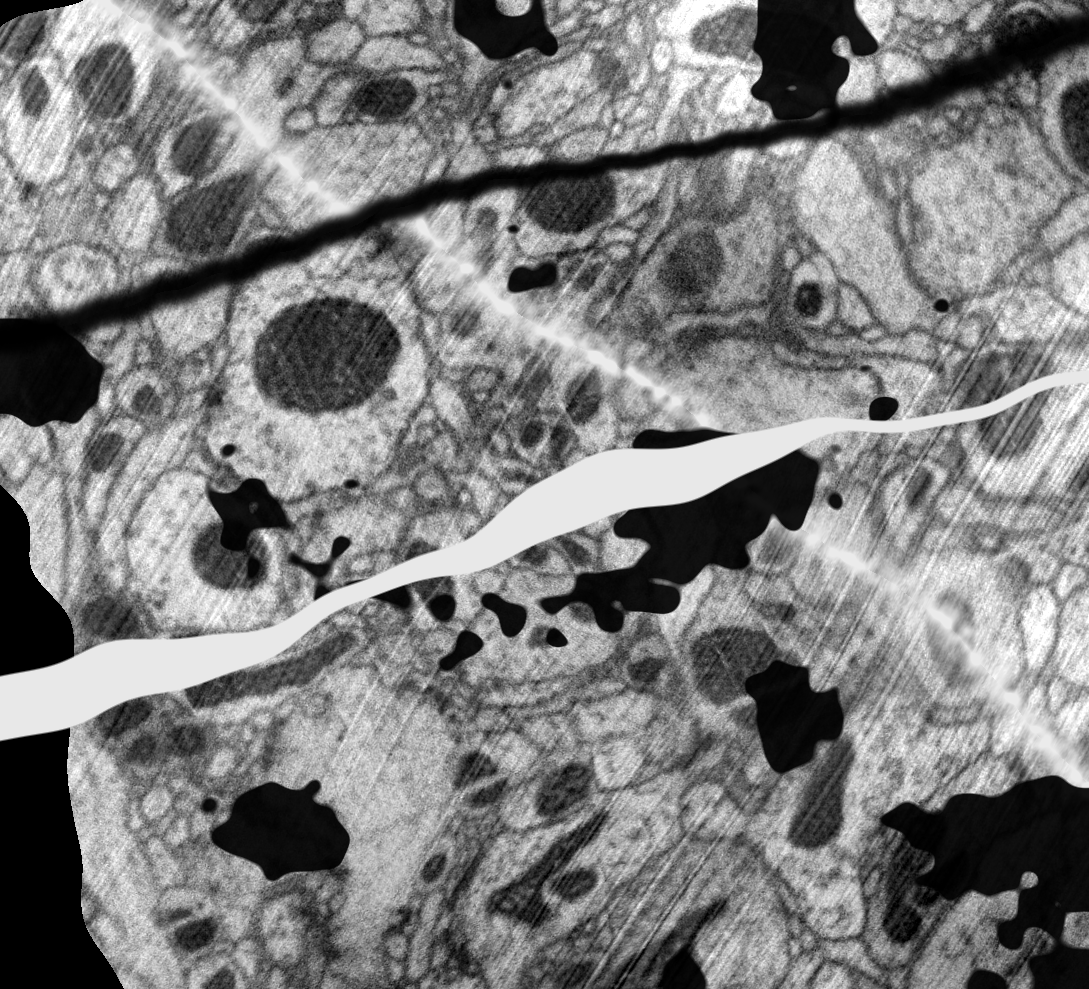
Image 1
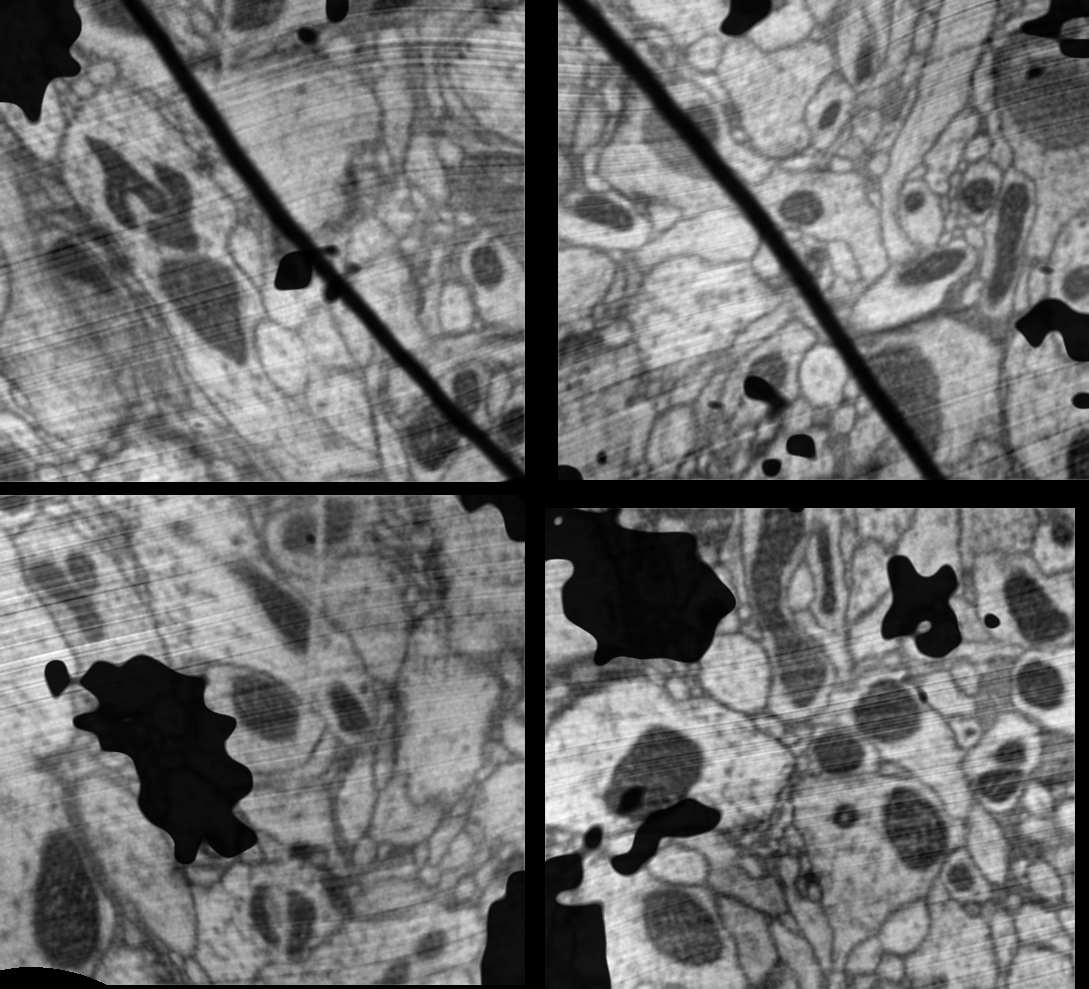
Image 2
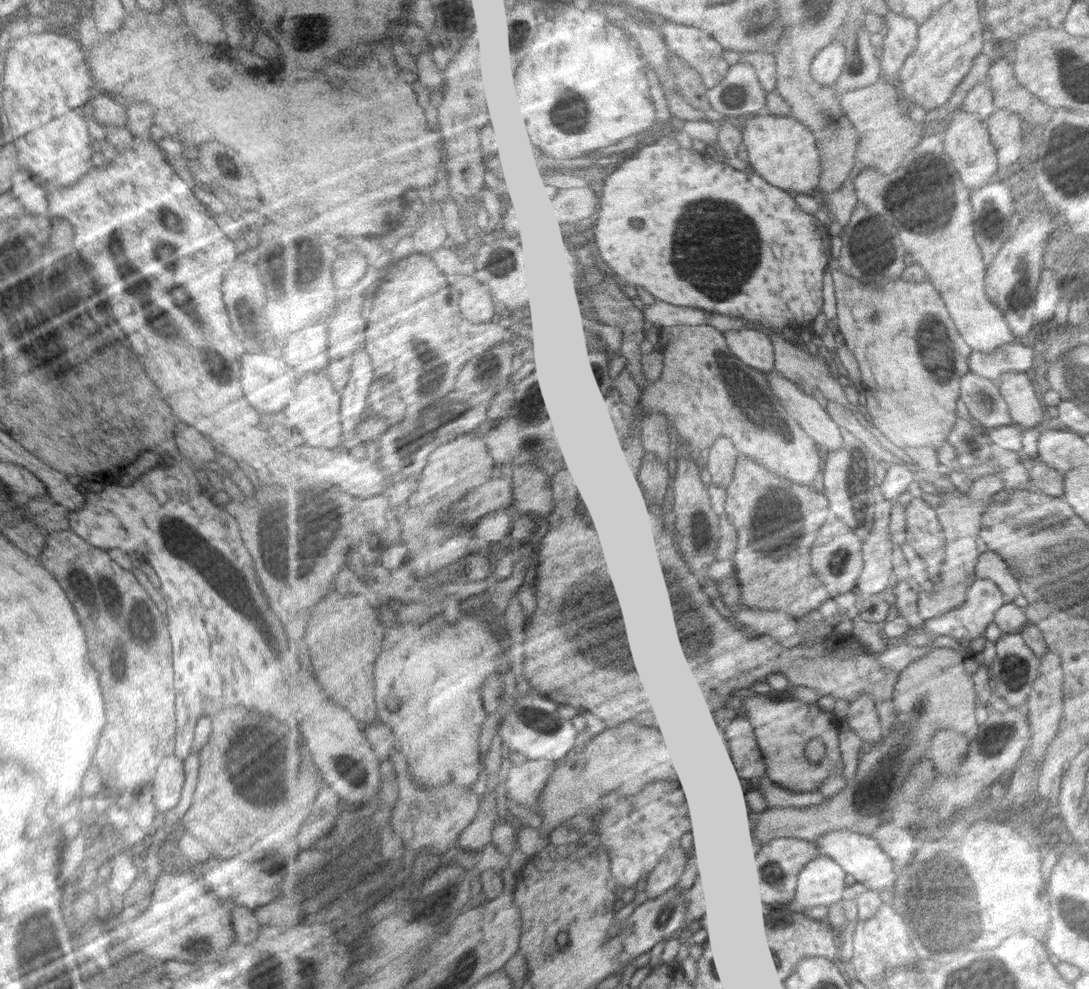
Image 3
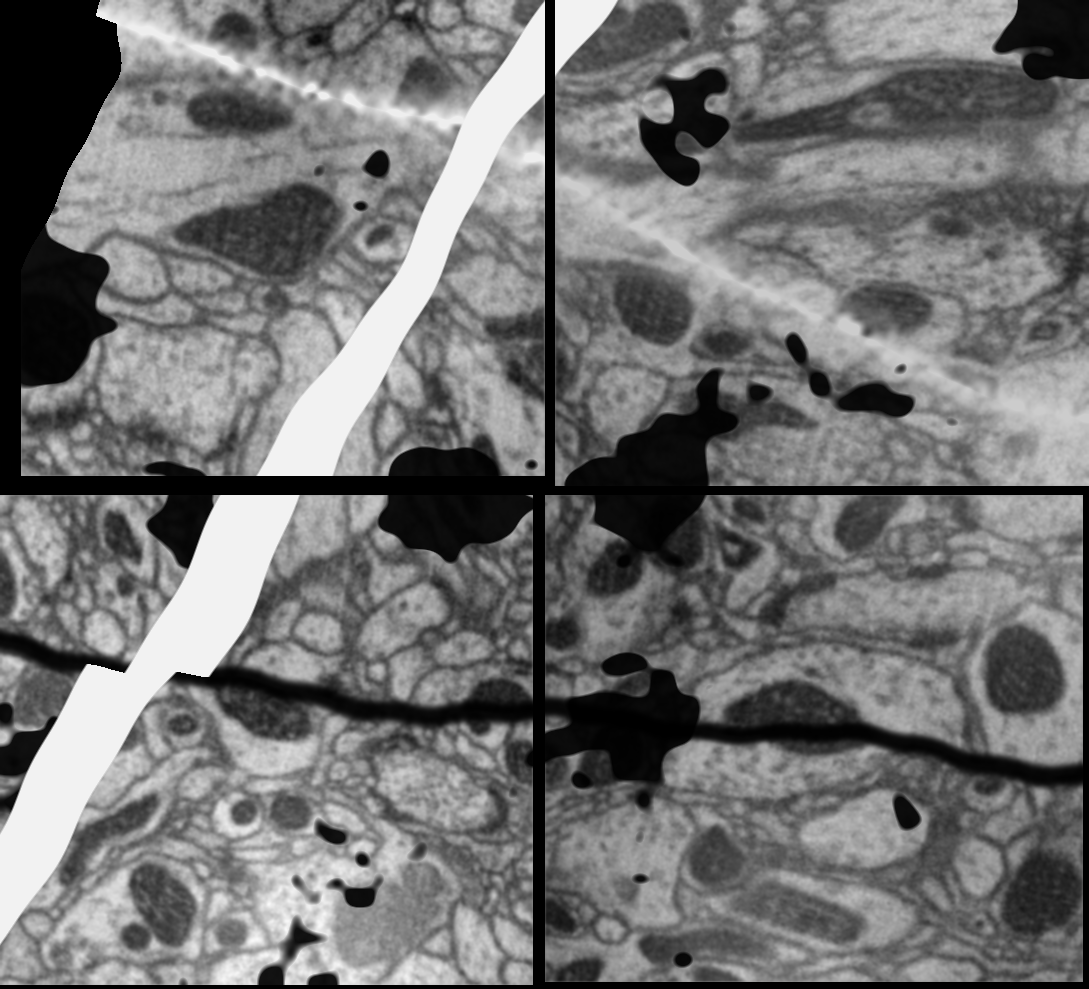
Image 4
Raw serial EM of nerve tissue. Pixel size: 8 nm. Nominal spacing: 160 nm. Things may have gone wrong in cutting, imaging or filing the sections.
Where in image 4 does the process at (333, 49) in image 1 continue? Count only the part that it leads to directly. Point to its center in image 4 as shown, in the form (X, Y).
(525, 978)

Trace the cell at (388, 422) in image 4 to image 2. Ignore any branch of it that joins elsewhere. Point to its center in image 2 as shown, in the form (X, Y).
(518, 798)

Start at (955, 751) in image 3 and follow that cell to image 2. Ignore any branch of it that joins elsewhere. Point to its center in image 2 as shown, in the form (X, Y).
(965, 22)

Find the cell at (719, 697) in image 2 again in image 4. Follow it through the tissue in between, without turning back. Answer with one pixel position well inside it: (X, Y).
(877, 828)

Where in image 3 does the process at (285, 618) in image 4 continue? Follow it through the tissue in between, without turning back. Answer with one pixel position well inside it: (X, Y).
(778, 797)

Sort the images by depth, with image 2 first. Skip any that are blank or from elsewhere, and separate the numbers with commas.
2, 3, 1, 4

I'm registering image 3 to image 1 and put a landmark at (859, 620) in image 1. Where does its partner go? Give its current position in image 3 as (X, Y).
(310, 653)

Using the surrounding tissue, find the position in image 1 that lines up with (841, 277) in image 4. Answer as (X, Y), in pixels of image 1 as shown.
(606, 791)

